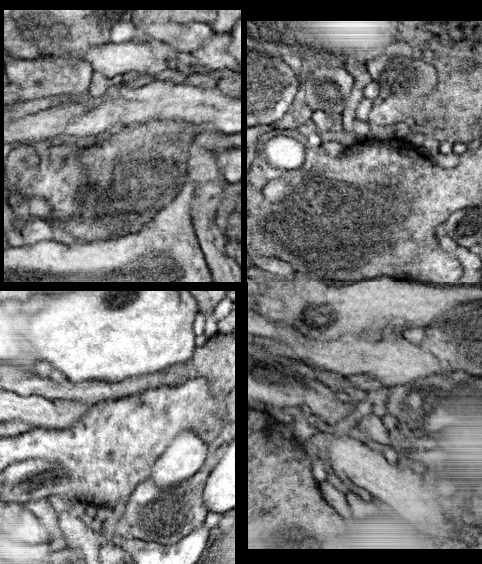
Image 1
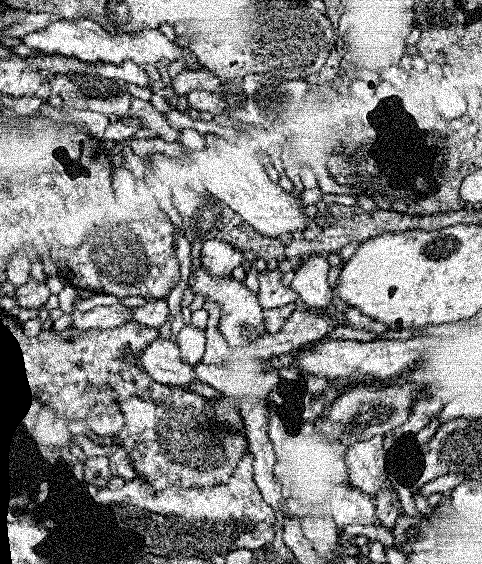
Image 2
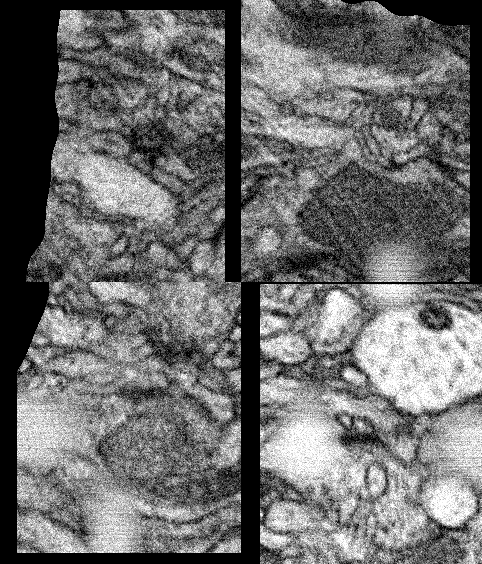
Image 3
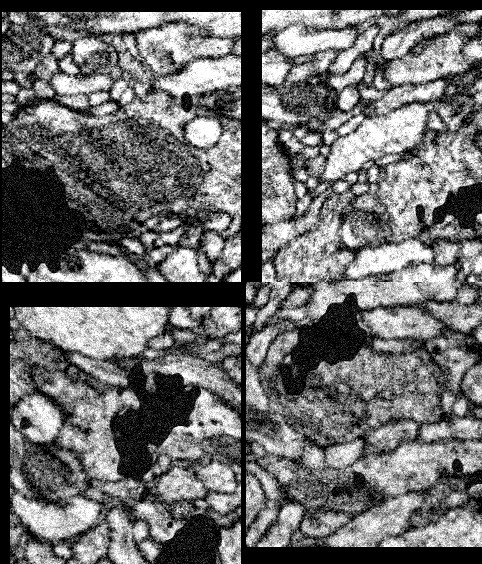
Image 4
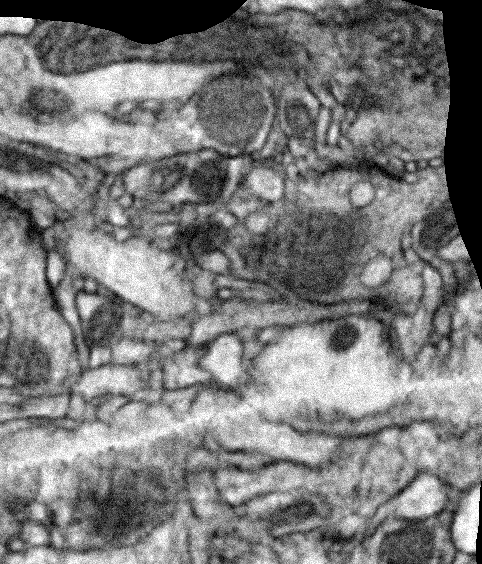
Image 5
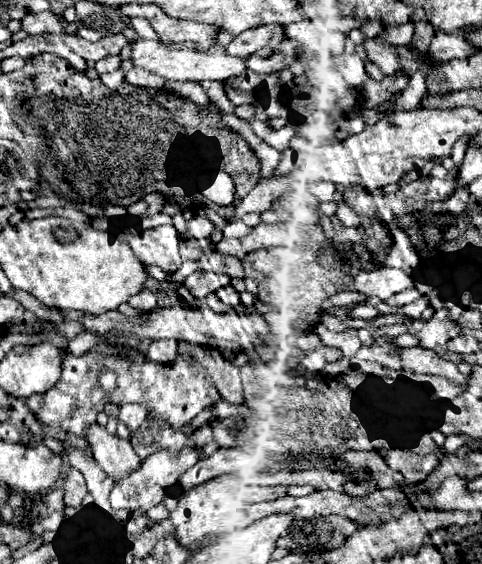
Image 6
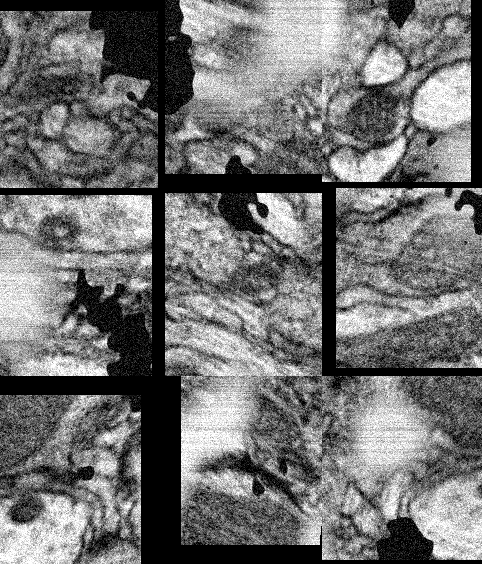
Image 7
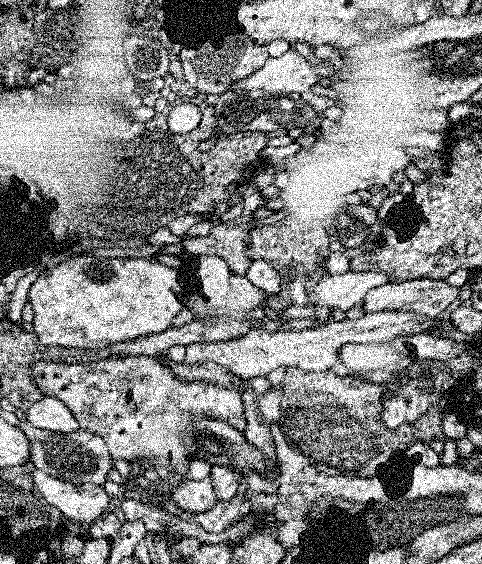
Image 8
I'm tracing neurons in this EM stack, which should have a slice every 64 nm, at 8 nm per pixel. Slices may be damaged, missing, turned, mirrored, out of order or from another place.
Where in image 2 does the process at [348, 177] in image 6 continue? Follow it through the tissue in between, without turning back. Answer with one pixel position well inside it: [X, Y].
[237, 176]

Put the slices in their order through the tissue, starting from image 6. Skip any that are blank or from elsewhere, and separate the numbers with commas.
6, 3, 4, 7, 8, 1, 5, 2

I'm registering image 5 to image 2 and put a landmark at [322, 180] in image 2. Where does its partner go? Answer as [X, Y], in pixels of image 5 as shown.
[236, 267]

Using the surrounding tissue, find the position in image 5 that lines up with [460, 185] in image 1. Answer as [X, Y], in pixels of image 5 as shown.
[423, 197]

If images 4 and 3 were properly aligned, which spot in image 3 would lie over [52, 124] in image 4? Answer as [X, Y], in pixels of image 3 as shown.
[416, 178]

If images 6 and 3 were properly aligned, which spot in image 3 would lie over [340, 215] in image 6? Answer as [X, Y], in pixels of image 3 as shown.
[123, 249]

